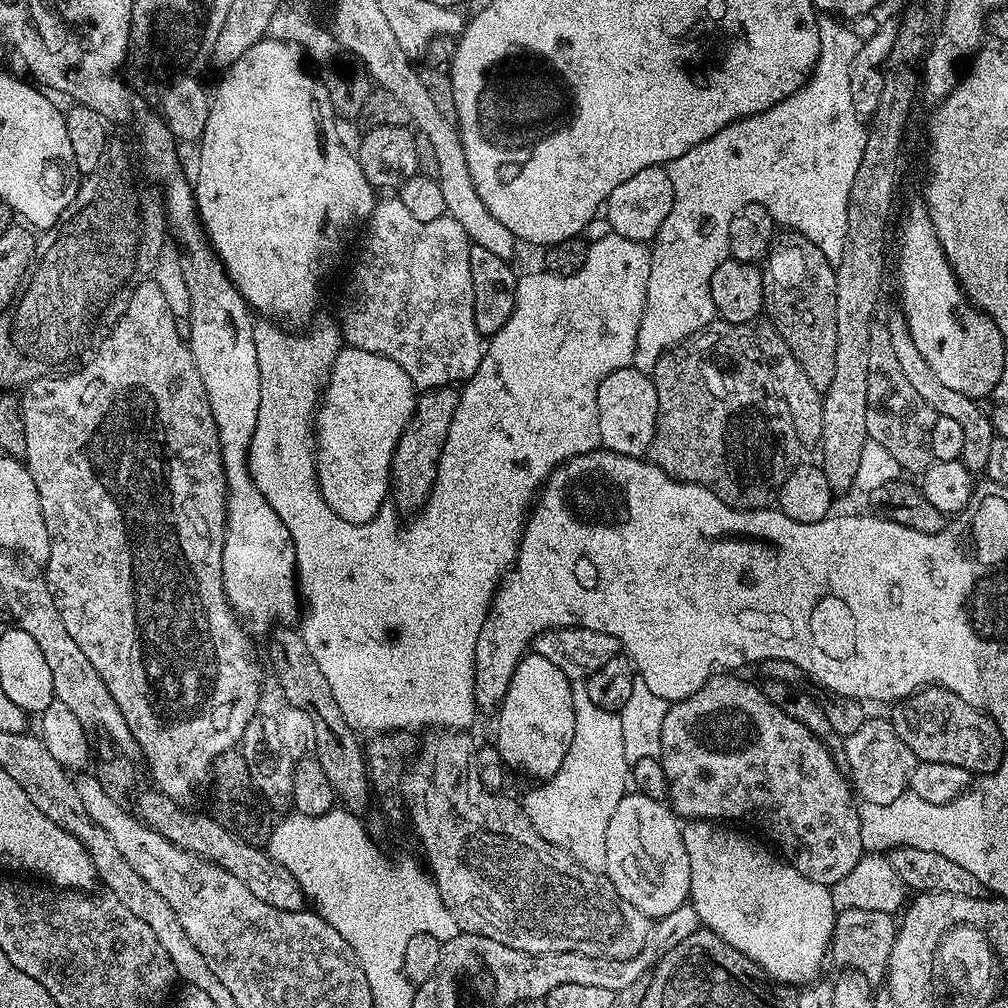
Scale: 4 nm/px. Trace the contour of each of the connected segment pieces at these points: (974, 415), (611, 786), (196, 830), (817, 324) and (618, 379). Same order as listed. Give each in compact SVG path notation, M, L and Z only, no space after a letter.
M896 314L892 321L887 321L886 326L890 330L890 343L894 345L894 354L898 357L898 367L906 373L906 378L914 385L914 390L918 390L918 394L922 394L922 398L926 398L926 402L932 404L937 416L955 418L962 425L963 445L959 460L973 474L983 473L989 461L991 444L997 440L991 415L985 409L983 412L977 401L966 394L958 394L958 390L950 390L950 386L946 386L934 375L934 370L930 370L926 358L922 358L922 353L918 351L918 346L914 346L914 338L910 338L908 323L904 321L903 315Z
M575 685L572 689L574 698L574 739L570 741L570 750L566 750L566 758L562 758L562 766L558 766L558 774L551 780L536 786L533 792L522 796L524 813L530 818L534 830L546 842L566 850L586 870L604 872L606 866L606 826L610 826L610 818L618 802L630 788L630 765L626 758L626 746L622 746L622 722L619 712L603 710L591 701L587 687Z
M151 791L138 793L136 808L134 807L135 815L140 817L146 827L162 834L162 838L166 838L174 846L187 852L195 852L197 856L211 860L219 868L224 868L230 874L234 874L234 878L238 878L238 882L242 882L242 886L246 886L246 890L250 890L254 898L275 908L291 912L301 911L305 907L306 897L304 891L300 889L300 883L294 878L294 874L290 874L290 870L286 870L281 864L275 864L263 847L248 844L239 836L228 832L214 815L191 816L190 813L180 809L181 805L177 801L171 800L163 792Z
M798 235L791 239L785 244L777 243L766 257L764 312L778 334L786 338L790 354L798 358L798 366L802 366L806 378L810 378L816 388L827 390L834 382L838 355L836 270L814 242Z
M629 366L602 378L602 386L598 386L598 432L601 445L608 451L643 457L652 447L657 414L658 394L649 373Z

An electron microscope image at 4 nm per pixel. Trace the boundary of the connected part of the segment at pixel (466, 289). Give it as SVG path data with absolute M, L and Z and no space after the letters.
M380 198L376 201L376 209L366 221L367 228L364 245L361 246L360 253L357 254L356 261L348 272L348 281L344 284L344 301L340 304L340 321L338 321L343 339L351 347L377 352L386 360L398 362L398 366L402 366L402 370L410 374L413 384L420 390L460 386L471 380L484 360L486 344L478 326L474 326L474 282L470 278L470 250L473 243L468 239L466 230L462 230L462 222L458 222L453 216L447 214L442 218L434 218L434 222L418 222L418 218L413 218L406 210L406 206L402 206L399 198L392 198L392 200Z

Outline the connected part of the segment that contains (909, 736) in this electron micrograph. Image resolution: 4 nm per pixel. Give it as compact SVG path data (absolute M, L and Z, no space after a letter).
M925 686L905 700L891 705L890 719L898 738L910 746L917 761L942 762L946 766L962 766L966 771L988 776L1006 759L1006 741L998 726L979 708L970 706L954 690Z

